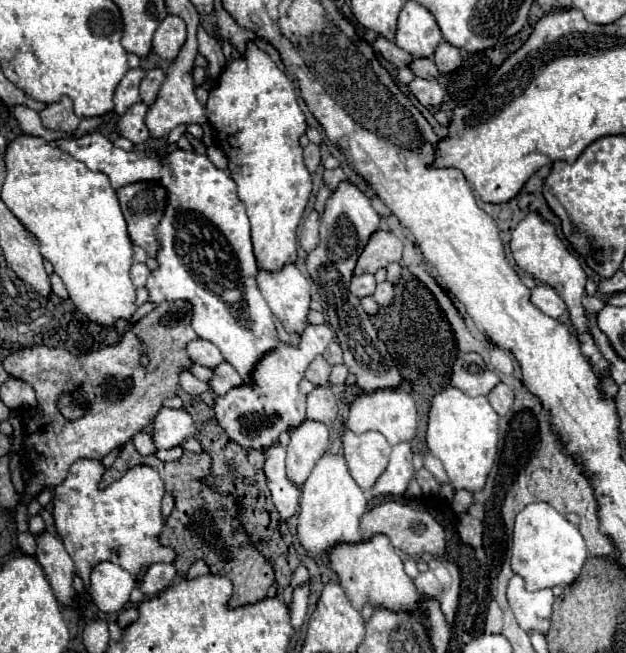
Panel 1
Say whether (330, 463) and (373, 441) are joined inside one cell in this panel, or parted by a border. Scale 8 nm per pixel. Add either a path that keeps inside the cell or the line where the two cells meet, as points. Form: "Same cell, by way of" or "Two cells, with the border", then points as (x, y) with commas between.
Two cells, with the border (340, 451), (345, 457), (347, 468), (353, 480), (364, 490), (364, 493), (368, 494)

